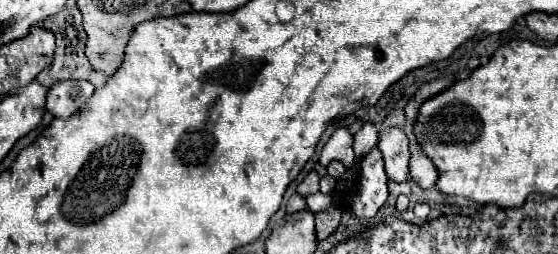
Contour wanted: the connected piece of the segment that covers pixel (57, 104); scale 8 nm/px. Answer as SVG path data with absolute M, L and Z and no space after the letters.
M65 80L51 86L45 108L57 118L69 118L93 94L93 84L87 80Z

